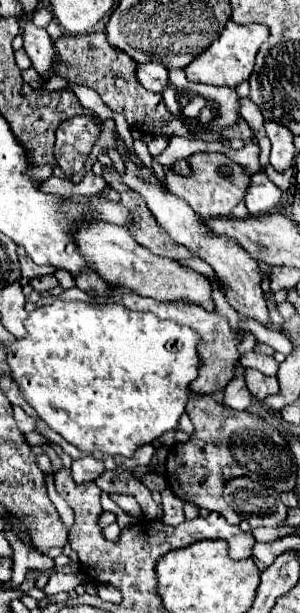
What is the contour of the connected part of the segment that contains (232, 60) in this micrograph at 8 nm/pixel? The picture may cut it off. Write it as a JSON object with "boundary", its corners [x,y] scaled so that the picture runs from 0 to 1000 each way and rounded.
{"boundary":[[[760,33],[747,52],[733,55],[733,62],[700,72],[693,82],[680,82],[660,95],[647,95],[647,101],[633,101],[633,108],[620,108],[620,127],[633,134],[673,134],[673,137],[700,137],[700,140],[760,140],[760,144],[787,144],[793,137],[820,134],[840,121],[847,111],[847,95],[873,75],[873,69],[893,62],[893,46],[873,39],[820,39],[800,42],[773,33]]]}

